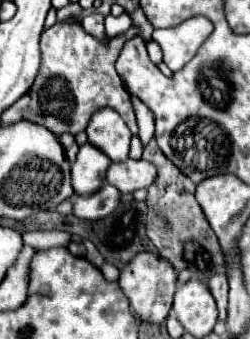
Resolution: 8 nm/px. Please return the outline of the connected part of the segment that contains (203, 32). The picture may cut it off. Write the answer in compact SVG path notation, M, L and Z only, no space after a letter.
M194 17L172 29L154 29L152 39L162 47L164 63L172 71L178 71L196 55L210 31L212 23L208 19Z

